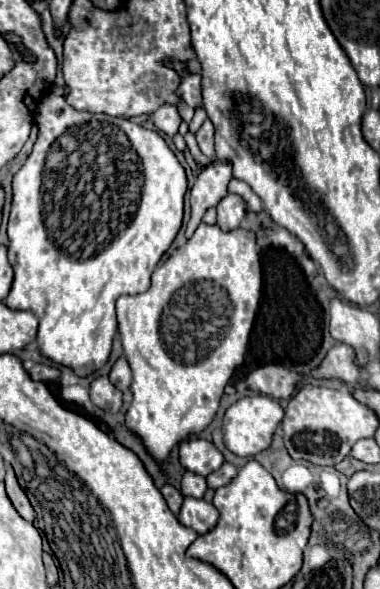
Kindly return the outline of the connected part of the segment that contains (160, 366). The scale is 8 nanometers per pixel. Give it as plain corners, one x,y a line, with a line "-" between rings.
201,222
195,234
153,272
151,288
147,292
135,296
127,294
117,300
119,334
125,358
133,370
133,402
125,418
127,426
143,438
143,444
157,460
165,460
175,444
193,432
201,432
213,420
225,384
245,360
259,298
261,262
255,234
243,228
225,232
217,224

